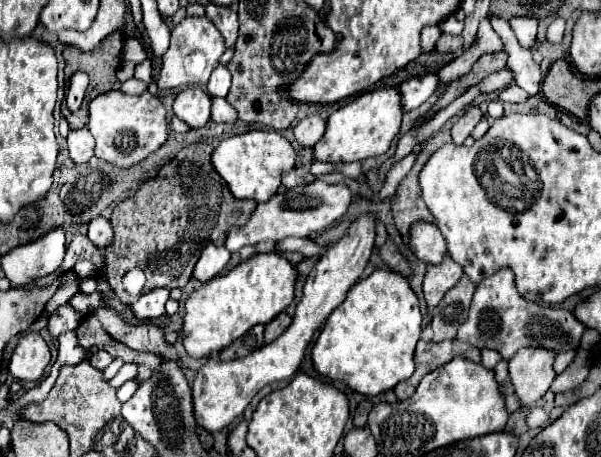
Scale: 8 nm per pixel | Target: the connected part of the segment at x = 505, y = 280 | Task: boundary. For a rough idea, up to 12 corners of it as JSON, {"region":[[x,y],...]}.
{"region":[[513,273],[477,285],[459,341],[509,361],[577,349],[585,325],[525,301]]}

